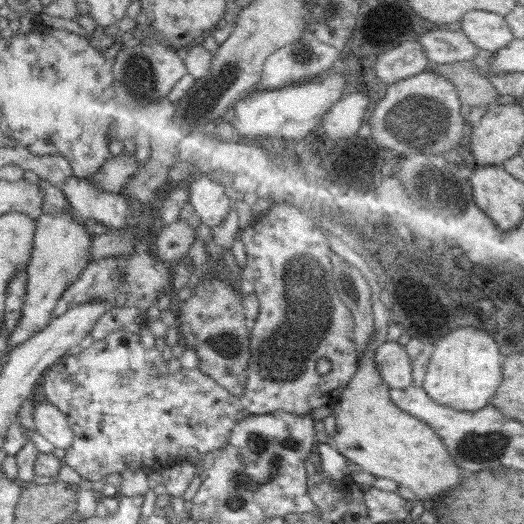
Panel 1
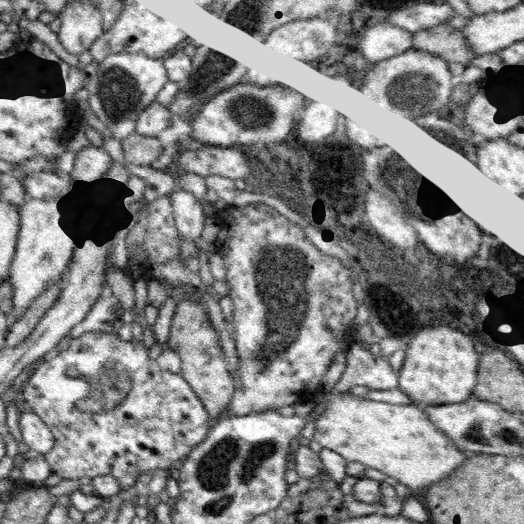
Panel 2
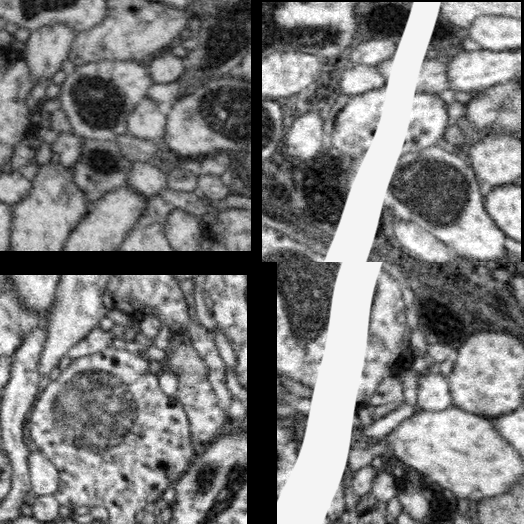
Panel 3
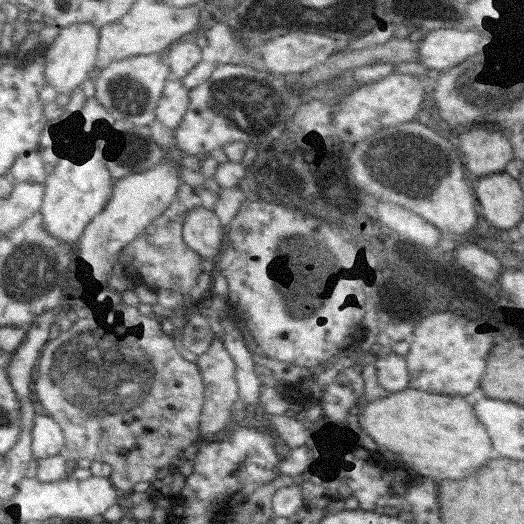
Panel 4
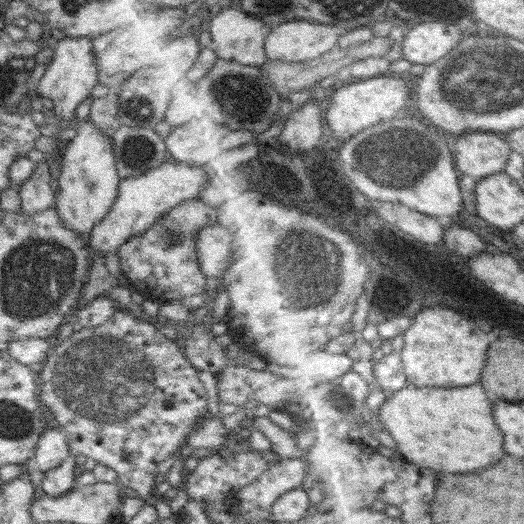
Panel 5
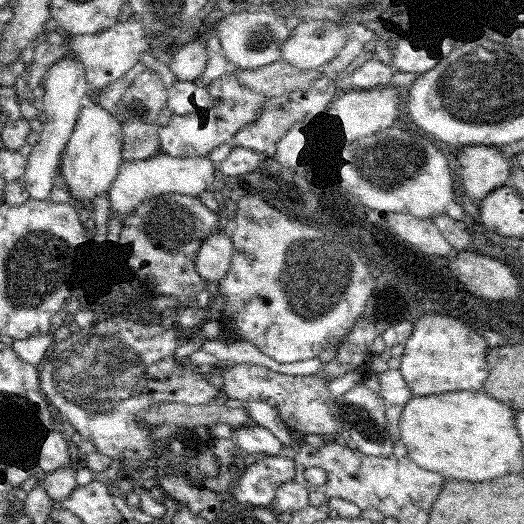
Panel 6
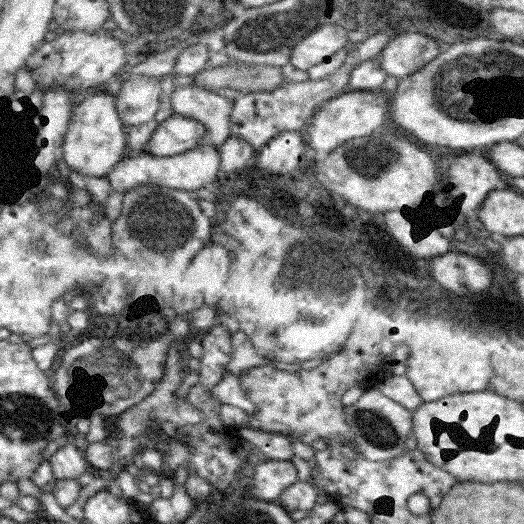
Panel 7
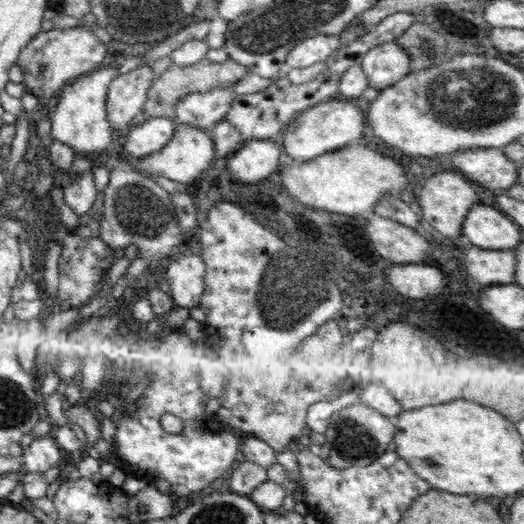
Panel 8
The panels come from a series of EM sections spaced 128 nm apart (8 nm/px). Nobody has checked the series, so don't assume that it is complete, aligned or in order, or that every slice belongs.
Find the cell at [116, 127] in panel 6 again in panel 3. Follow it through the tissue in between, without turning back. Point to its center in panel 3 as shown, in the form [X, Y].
[41, 223]

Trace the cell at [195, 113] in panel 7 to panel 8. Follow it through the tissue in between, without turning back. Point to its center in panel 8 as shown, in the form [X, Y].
[204, 109]

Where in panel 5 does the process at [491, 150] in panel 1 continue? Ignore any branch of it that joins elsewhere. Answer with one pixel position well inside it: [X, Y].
[479, 153]

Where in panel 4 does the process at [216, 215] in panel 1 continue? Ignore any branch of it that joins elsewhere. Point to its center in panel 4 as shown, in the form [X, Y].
[203, 231]

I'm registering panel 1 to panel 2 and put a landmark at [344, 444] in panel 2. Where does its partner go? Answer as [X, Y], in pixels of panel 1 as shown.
[364, 449]

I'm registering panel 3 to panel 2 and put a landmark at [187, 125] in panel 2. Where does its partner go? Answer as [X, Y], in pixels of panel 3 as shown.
[174, 125]

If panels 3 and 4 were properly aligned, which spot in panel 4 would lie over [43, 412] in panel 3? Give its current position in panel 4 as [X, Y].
[48, 369]

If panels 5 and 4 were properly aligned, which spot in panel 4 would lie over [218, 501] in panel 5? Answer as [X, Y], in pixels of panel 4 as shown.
[215, 494]

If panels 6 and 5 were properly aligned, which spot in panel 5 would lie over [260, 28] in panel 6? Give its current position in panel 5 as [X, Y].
[257, 21]

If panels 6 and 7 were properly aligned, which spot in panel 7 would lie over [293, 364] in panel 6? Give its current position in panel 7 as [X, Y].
[299, 365]

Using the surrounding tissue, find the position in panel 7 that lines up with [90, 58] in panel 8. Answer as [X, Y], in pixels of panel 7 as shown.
[102, 67]

